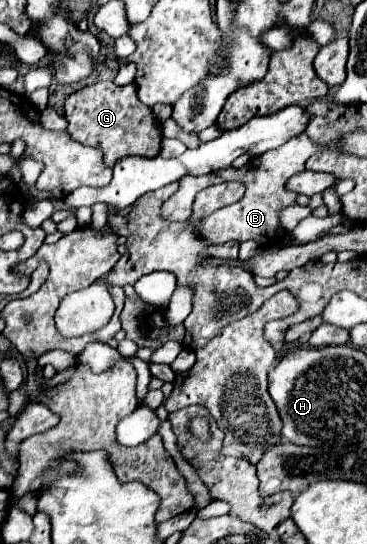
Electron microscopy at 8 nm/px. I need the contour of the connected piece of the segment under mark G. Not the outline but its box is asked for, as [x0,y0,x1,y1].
[65,81,161,167]

